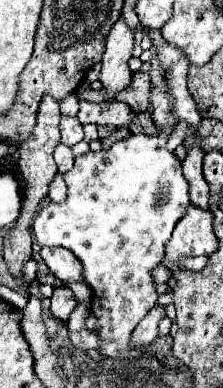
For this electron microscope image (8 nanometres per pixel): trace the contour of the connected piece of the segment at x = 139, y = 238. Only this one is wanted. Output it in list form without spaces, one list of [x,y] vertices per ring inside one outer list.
[[[159,57],[151,61],[151,107],[153,121],[159,129],[159,135],[131,135],[127,139],[117,141],[111,149],[101,149],[99,153],[89,151],[83,157],[75,159],[71,171],[65,173],[65,181],[69,187],[69,195],[63,203],[49,203],[37,215],[33,223],[33,237],[39,245],[49,247],[65,247],[77,255],[83,263],[83,279],[93,289],[91,313],[97,317],[95,333],[99,335],[97,351],[105,359],[139,359],[149,351],[149,345],[133,345],[131,335],[137,323],[149,313],[149,309],[157,303],[157,289],[151,271],[163,263],[165,243],[171,239],[171,233],[177,221],[183,217],[187,207],[191,205],[187,193],[187,179],[181,173],[181,161],[167,149],[167,141],[177,127],[179,119],[173,113],[173,97],[169,93],[169,85],[165,81],[165,69]]]

